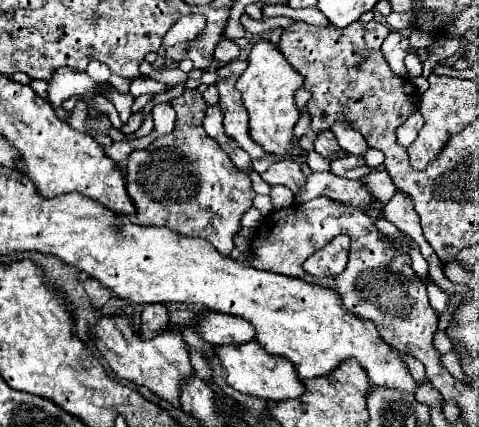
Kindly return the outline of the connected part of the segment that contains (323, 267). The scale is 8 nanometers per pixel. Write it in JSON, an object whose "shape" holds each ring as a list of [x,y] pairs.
{"shape":[[[345,235],[335,237],[329,245],[325,245],[323,249],[319,249],[317,253],[313,253],[303,263],[303,269],[309,275],[317,275],[317,277],[329,277],[329,275],[343,273],[343,269],[347,265],[349,245],[351,245],[349,237],[345,237]]]}

